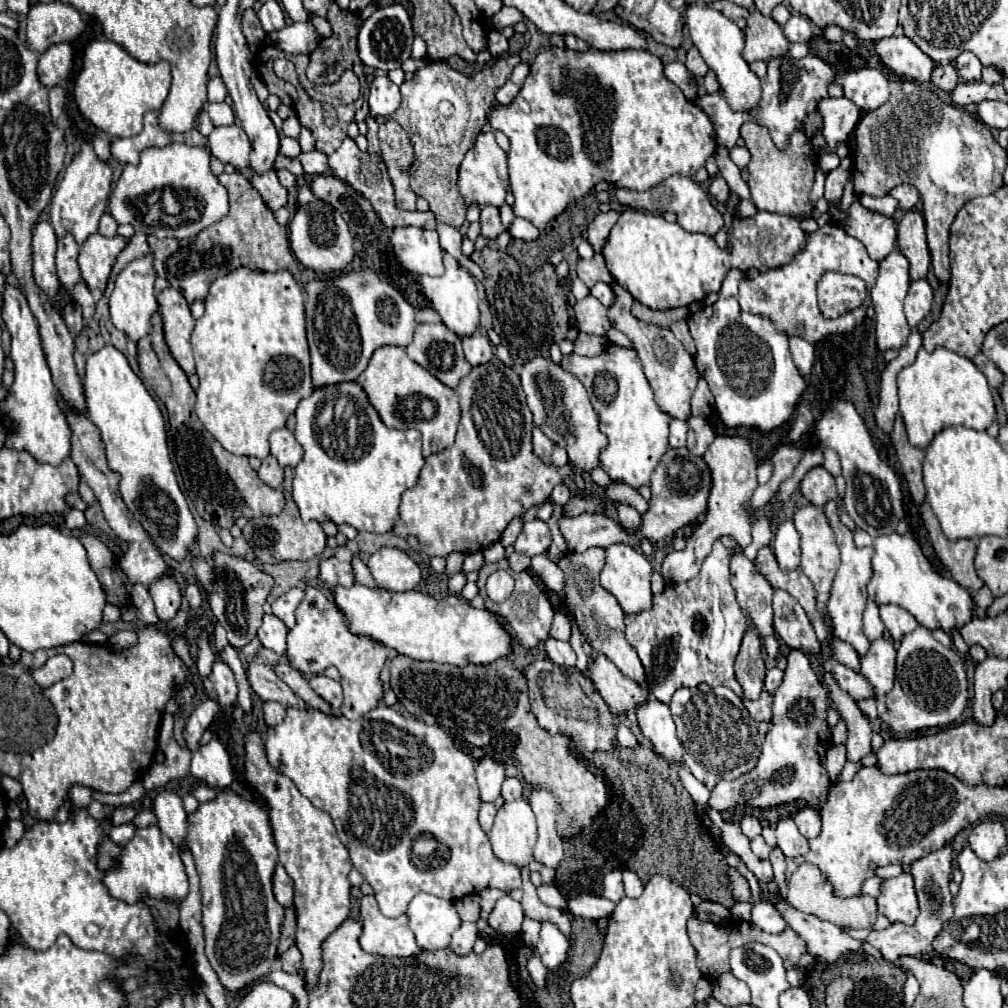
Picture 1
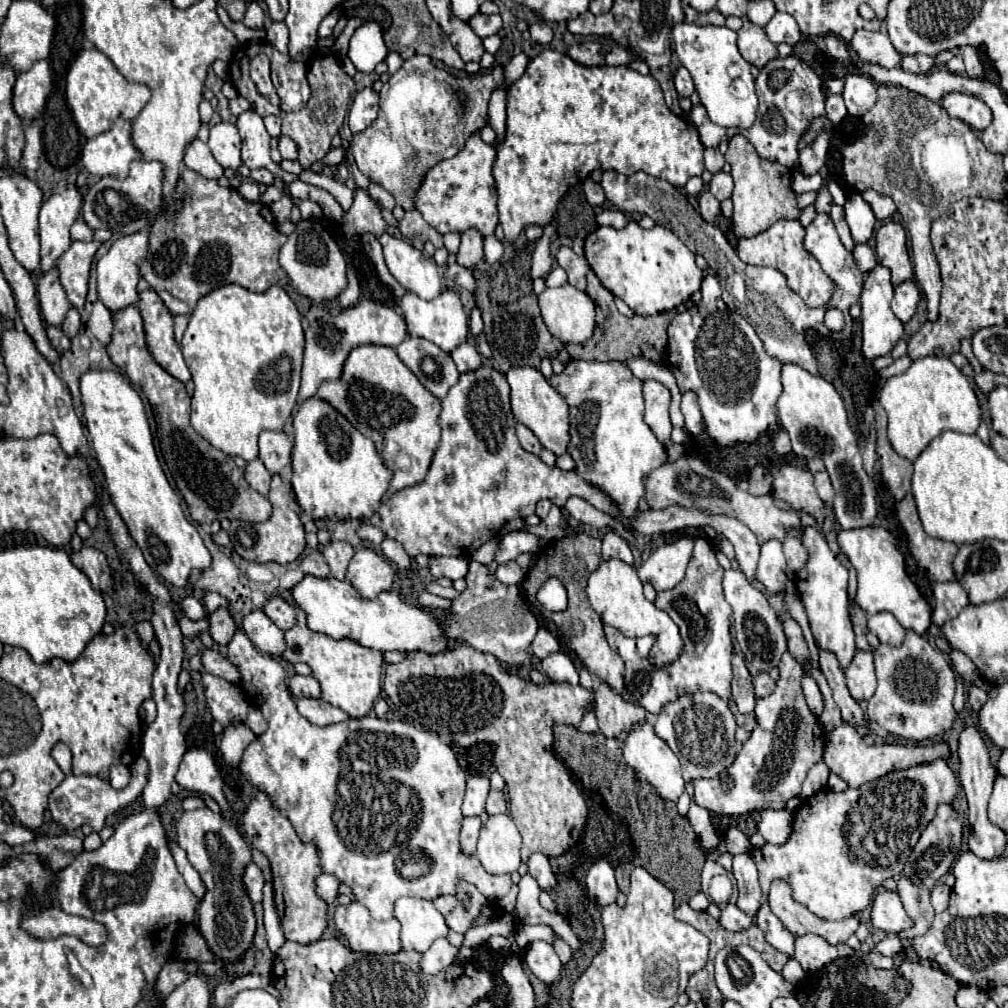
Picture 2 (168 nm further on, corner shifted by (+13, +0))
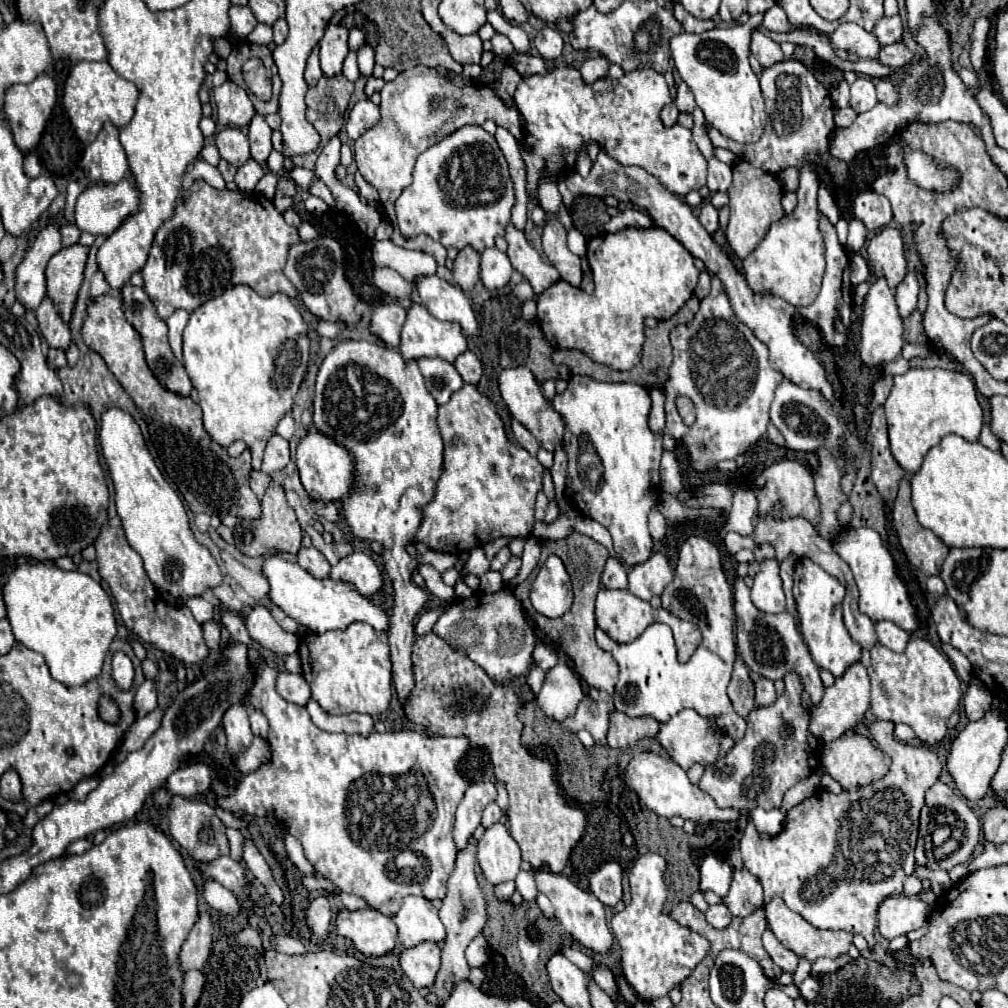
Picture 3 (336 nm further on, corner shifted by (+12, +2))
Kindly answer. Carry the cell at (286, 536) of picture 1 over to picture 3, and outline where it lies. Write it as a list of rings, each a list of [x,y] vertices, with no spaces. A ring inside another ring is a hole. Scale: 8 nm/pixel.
[[[272,482],[262,498],[262,516],[256,520],[238,520],[234,526],[234,546],[246,556],[262,556],[268,552],[288,552],[296,556],[302,542],[300,522],[294,510],[286,502],[284,488],[278,482]]]

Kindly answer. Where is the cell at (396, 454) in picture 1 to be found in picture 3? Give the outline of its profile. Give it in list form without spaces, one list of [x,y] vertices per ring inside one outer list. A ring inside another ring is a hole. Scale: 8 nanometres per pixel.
[[[312,428],[306,434],[306,438],[298,444],[296,464],[300,470],[300,480],[302,480],[310,498],[322,500],[322,502],[338,502],[344,496],[348,496],[350,486],[352,486],[354,460],[346,448],[338,446],[332,438],[320,434],[316,428]]]

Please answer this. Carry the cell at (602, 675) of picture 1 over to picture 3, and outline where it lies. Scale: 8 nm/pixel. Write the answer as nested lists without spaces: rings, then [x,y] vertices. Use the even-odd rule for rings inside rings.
[[[612,712],[610,716],[610,732],[608,732],[608,746],[610,748],[630,748],[638,740],[654,738],[658,734],[660,724],[654,718],[628,718],[622,712]]]

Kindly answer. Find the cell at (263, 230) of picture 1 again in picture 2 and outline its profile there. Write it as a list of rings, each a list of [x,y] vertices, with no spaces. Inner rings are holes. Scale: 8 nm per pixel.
[[[183,170],[179,178],[177,196],[181,196],[183,192],[189,192],[187,206],[179,210],[179,214],[173,220],[159,216],[153,222],[149,232],[147,266],[141,272],[173,316],[191,314],[201,296],[225,284],[239,284],[253,292],[265,292],[273,284],[279,286],[287,284],[287,274],[277,262],[279,248],[285,244],[287,236],[283,236],[277,230],[269,206],[261,202],[249,202],[235,188],[223,188],[219,186],[217,180],[207,180],[193,170]]]

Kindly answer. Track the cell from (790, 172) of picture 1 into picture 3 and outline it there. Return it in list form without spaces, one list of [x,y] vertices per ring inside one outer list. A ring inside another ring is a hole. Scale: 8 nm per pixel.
[[[740,162],[734,166],[734,180],[728,190],[728,196],[730,196],[730,222],[726,228],[726,240],[734,256],[744,260],[766,236],[770,224],[784,216],[784,210],[780,206],[782,186],[778,184],[774,174],[754,168],[748,162]]]

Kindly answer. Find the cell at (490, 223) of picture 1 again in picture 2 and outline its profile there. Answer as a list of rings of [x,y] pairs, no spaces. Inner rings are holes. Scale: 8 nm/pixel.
[[[465,230],[461,236],[461,246],[457,252],[457,262],[465,268],[475,268],[483,258],[483,236],[477,230]]]

